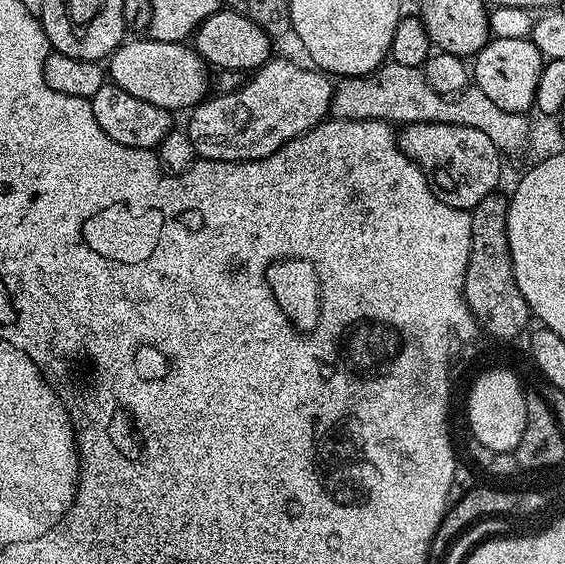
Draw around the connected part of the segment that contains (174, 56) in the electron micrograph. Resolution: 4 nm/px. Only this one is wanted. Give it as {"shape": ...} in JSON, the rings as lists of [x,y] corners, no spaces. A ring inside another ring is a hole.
{"shape":[[[131,37],[120,43],[119,48],[109,56],[110,63],[110,82],[125,89],[125,93],[132,97],[149,101],[149,105],[161,105],[161,109],[172,113],[190,112],[208,98],[213,87],[209,65],[196,53],[194,46],[186,42],[170,43],[150,37]]]}

